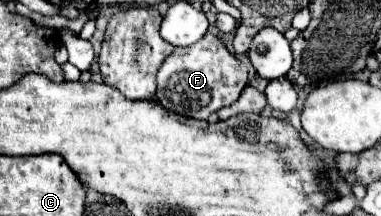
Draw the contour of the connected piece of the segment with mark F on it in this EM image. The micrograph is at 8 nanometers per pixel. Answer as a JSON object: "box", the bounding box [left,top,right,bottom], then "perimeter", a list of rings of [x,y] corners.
{"box":[157,33,247,119],"perimeter":[[[207,33],[201,41],[189,47],[175,47],[157,71],[157,101],[179,115],[207,119],[221,107],[235,103],[247,85],[247,67],[225,47],[225,43]]]}

